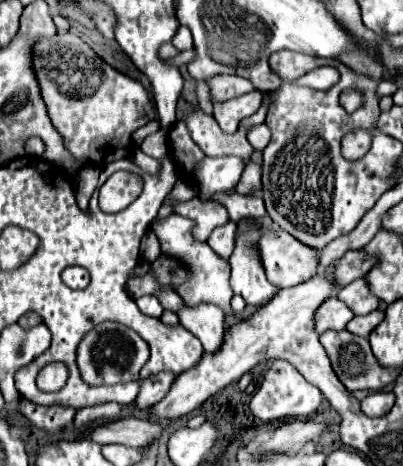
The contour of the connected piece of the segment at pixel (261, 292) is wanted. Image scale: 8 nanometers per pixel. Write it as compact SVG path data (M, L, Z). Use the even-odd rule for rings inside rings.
M256 219L246 221L248 229L244 233L236 231L234 253L230 257L230 285L232 291L236 295L242 295L248 305L260 307L278 293L278 287L268 283L264 267L260 265L260 253L256 253L256 241L262 235L262 229L256 225Z

